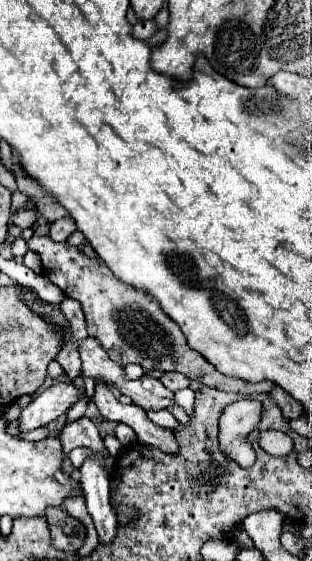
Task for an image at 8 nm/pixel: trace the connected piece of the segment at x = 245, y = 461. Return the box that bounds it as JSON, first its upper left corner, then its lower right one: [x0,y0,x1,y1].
[219,400,261,468]

